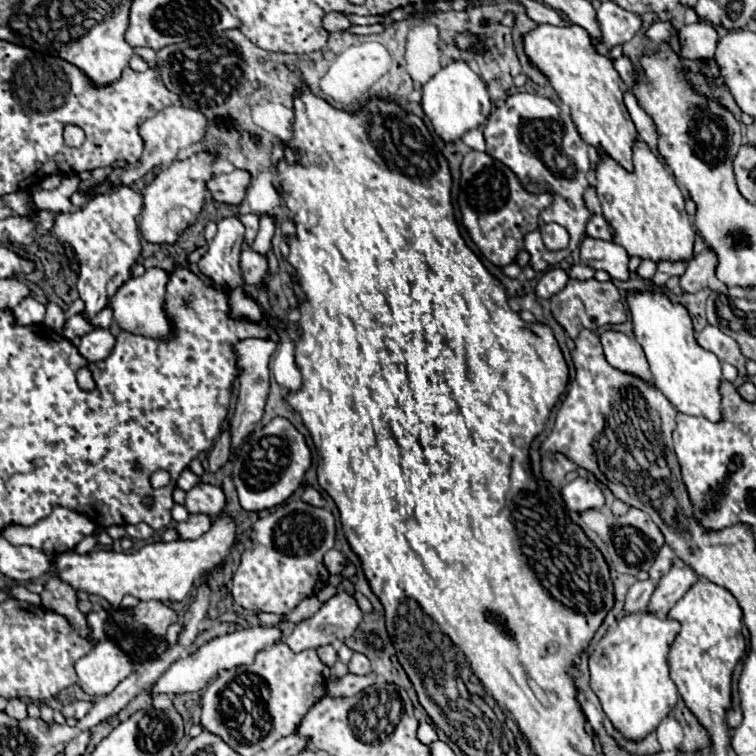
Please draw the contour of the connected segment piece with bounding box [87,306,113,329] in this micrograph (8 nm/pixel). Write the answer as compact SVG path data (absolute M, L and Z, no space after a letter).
M109 306L105 307L100 311L95 317L88 318L87 321L95 326L96 328L110 328L110 325L113 322L113 313Z

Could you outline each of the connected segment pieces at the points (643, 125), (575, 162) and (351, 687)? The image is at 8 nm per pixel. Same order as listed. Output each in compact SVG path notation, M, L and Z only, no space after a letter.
M625 91L625 107L627 107L627 111L629 111L629 115L631 115L637 131L639 131L639 137L653 149L655 155L659 155L657 149L655 149L655 141L657 141L657 137L655 137L655 125L647 117L647 113L643 113L643 109L639 109L635 97L631 97L631 91Z
M515 93L489 115L483 135L487 155L507 165L515 174L525 175L531 183L543 185L543 189L569 201L577 207L579 221L591 217L583 195L591 187L589 173L593 171L593 163L589 159L587 143L579 137L579 131L565 109L537 93Z
M345 675L339 681L327 681L327 695L341 699L341 697L353 697L357 693L361 693L363 689L367 689L369 685L375 683L375 675L367 675L367 677L355 677L355 675Z

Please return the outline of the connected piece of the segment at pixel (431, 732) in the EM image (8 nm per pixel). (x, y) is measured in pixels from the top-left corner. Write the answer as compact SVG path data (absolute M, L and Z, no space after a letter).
M426 722L420 723L417 737L420 742L426 745L430 745L438 739L437 733L435 733L435 729L433 729L433 725L429 725L429 723Z

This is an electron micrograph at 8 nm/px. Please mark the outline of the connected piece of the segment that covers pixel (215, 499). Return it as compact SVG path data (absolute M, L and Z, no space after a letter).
M197 483L191 491L187 491L185 509L189 513L203 513L213 517L225 509L225 493L221 491L221 487Z

